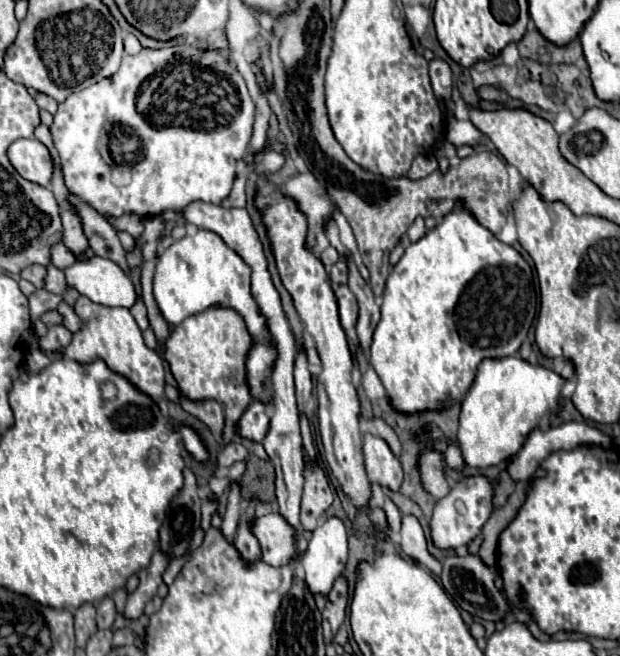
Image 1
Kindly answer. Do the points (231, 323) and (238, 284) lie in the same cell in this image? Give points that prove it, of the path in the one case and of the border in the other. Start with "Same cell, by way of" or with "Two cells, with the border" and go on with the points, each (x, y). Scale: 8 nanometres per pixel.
Two cells, with the border (206, 310), (211, 306), (224, 306), (238, 311), (241, 318), (244, 318), (253, 341)

